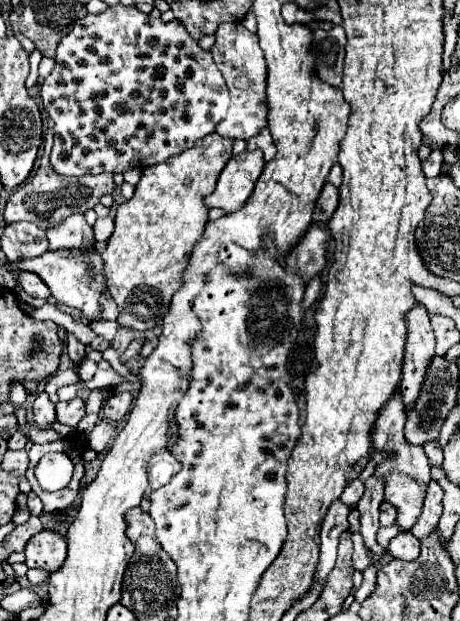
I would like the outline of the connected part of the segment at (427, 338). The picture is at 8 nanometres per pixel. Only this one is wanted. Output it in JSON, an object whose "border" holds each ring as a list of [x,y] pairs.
{"border":[[[417,303],[405,313],[405,323],[407,341],[403,357],[401,393],[403,403],[409,409],[417,399],[417,389],[421,389],[421,379],[425,377],[425,363],[429,363],[429,355],[435,355],[435,335],[429,325],[427,309],[421,303]]]}

